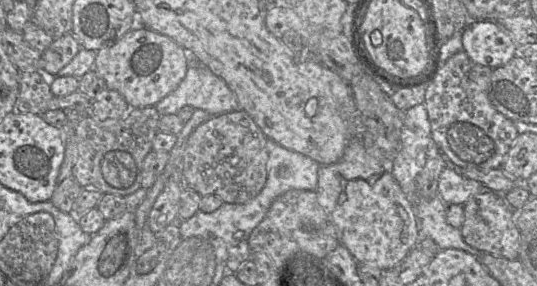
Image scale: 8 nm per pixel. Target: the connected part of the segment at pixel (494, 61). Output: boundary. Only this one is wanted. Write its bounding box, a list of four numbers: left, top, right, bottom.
[461,21,518,69]

